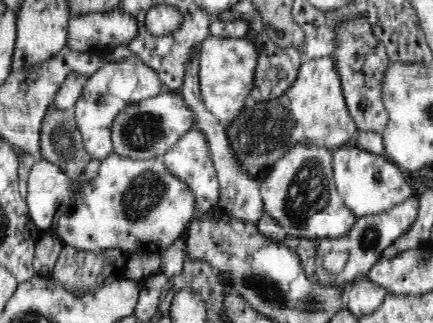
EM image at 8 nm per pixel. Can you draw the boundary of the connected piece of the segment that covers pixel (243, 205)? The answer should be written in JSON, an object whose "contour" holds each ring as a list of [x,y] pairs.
{"contour":[[[197,48],[188,59],[185,68],[185,83],[183,83],[182,90],[179,92],[192,110],[193,117],[195,117],[195,127],[205,134],[208,141],[208,148],[213,160],[213,165],[217,170],[217,178],[219,178],[220,185],[220,200],[219,211],[237,218],[239,221],[251,222],[256,225],[259,218],[263,215],[263,200],[261,200],[261,192],[259,191],[260,180],[251,179],[247,175],[241,164],[237,159],[234,159],[234,153],[230,151],[230,145],[225,137],[225,130],[221,127],[219,119],[217,119],[206,107],[200,92],[199,70],[200,70],[200,50]]]}

